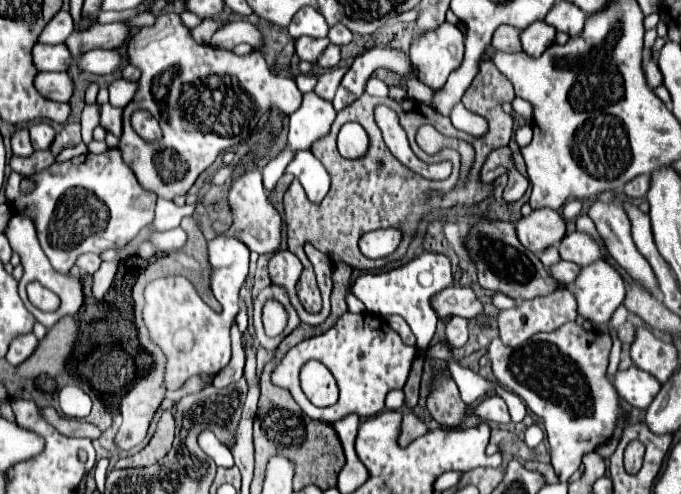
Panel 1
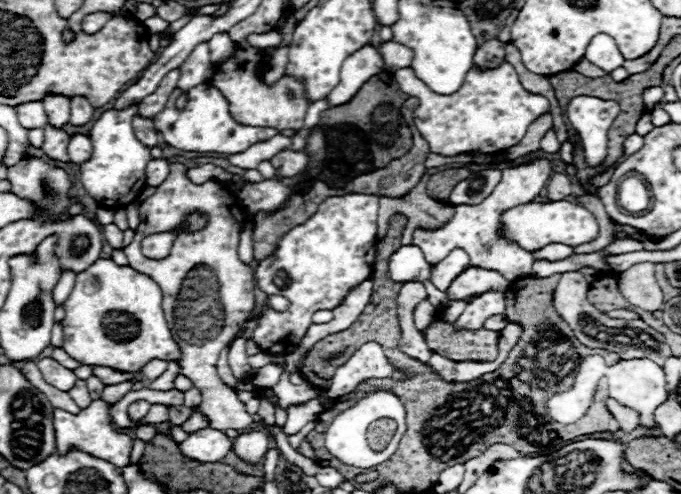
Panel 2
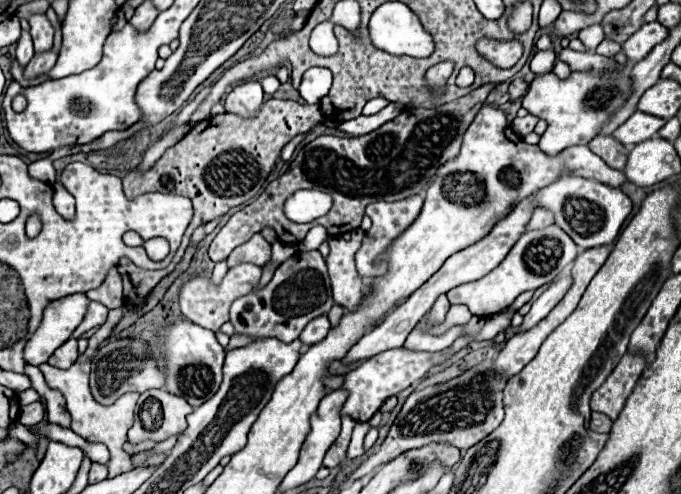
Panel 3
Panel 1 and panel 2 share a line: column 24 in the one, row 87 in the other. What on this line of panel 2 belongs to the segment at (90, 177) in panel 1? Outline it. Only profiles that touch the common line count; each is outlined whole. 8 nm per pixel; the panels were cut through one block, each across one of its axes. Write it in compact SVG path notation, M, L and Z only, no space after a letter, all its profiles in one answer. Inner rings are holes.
M202 82L188 90L188 104L180 110L176 108L176 100L182 94L180 88L176 88L166 108L160 112L160 116L154 118L154 124L158 132L162 132L166 144L184 150L184 152L218 152L218 154L236 154L244 152L252 144L260 140L270 140L278 134L276 128L262 128L262 126L246 126L232 118L228 100L222 96L218 88L214 88L210 82Z

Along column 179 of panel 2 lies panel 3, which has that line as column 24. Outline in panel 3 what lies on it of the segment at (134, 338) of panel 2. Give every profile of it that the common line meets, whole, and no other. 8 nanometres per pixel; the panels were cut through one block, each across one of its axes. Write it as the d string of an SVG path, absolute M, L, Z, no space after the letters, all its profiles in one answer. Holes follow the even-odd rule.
M72 294L50 302L44 308L40 326L24 346L24 360L32 366L48 362L48 358L70 340L74 328L78 328L84 318L84 308L88 308L86 294Z

